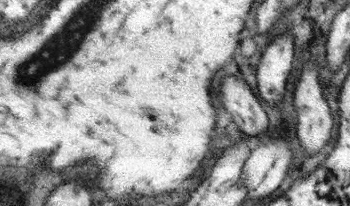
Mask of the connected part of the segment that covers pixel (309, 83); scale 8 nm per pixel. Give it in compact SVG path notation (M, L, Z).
M312 63L304 65L304 73L294 91L294 107L298 117L296 135L308 157L322 151L332 137L334 117L324 99L319 73Z

